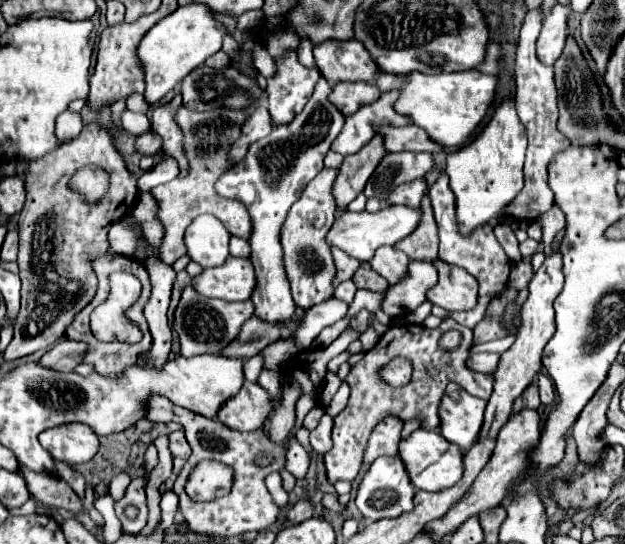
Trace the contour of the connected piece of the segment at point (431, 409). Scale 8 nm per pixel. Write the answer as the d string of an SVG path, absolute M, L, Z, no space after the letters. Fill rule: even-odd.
M447 318L441 322L439 328L425 328L419 324L401 324L391 326L377 342L375 348L371 348L361 362L357 362L351 372L347 374L345 382L351 388L347 408L335 416L333 426L333 442L335 446L325 454L325 468L329 482L335 484L337 480L353 480L359 474L361 462L363 462L363 448L367 446L367 440L373 432L373 428L387 416L395 416L401 422L407 420L419 420L421 428L425 430L439 430L439 404L445 394L445 386L449 382L459 384L465 392L483 392L483 398L489 398L493 392L493 374L481 374L467 368L469 350L473 346L473 330L463 328L453 318ZM447 330L459 330L463 334L461 346L453 352L441 352L437 342ZM393 358L407 358L413 364L411 382L401 388L391 388L383 378L381 370L387 366Z

